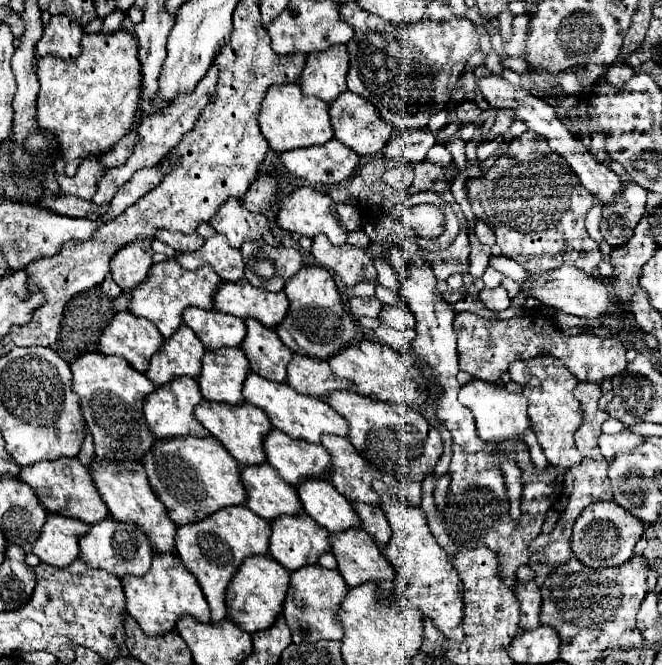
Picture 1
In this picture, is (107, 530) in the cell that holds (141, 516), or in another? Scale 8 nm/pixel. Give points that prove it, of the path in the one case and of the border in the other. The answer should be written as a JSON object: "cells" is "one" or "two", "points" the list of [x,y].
{"cells":"two","points":[[109,516],[113,521],[118,521],[120,524],[135,524],[136,528],[139,528],[140,532],[144,533],[144,536],[147,538],[148,544]]}

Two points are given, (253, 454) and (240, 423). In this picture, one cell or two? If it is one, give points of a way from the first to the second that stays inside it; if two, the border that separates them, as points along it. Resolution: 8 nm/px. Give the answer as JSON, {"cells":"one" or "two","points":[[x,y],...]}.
{"cells":"one","points":[[251,454]]}

